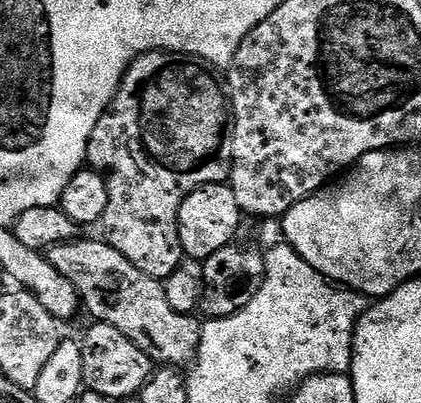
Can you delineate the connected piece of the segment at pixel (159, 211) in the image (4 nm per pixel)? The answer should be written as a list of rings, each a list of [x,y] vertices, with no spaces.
[[[160,51],[158,53],[143,53],[132,61],[127,69],[127,74],[119,85],[119,90],[115,92],[115,98],[111,100],[111,106],[103,112],[97,127],[93,127],[93,135],[89,135],[89,147],[87,148],[86,164],[95,172],[100,173],[105,179],[107,190],[109,191],[109,203],[105,203],[103,220],[101,222],[102,240],[106,241],[113,251],[121,251],[129,263],[137,267],[137,271],[145,271],[145,275],[155,277],[163,282],[166,277],[173,275],[185,261],[183,249],[179,245],[179,212],[181,203],[193,191],[197,191],[203,185],[221,185],[231,176],[231,130],[233,128],[233,118],[229,108],[229,94],[214,68],[206,61],[194,56],[181,53],[169,53]]]

